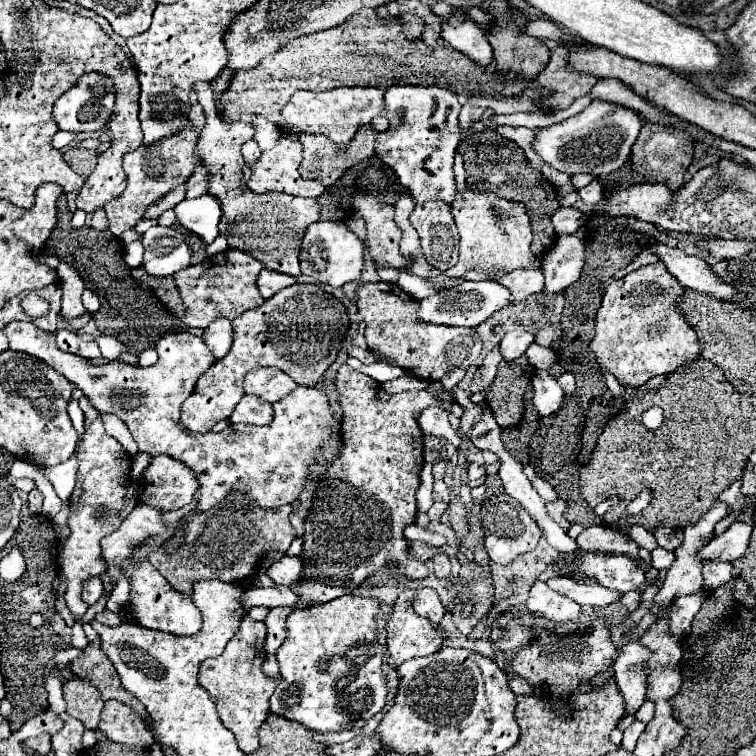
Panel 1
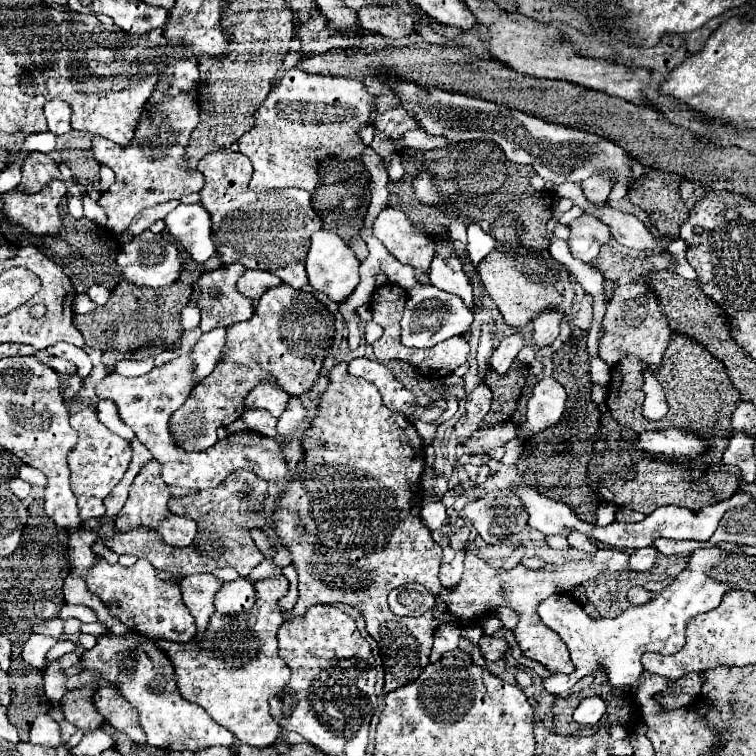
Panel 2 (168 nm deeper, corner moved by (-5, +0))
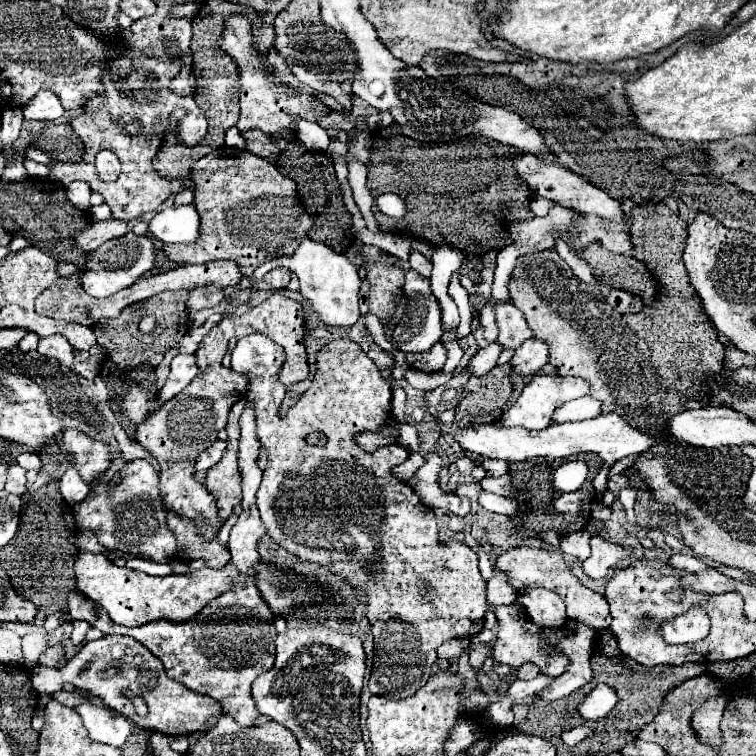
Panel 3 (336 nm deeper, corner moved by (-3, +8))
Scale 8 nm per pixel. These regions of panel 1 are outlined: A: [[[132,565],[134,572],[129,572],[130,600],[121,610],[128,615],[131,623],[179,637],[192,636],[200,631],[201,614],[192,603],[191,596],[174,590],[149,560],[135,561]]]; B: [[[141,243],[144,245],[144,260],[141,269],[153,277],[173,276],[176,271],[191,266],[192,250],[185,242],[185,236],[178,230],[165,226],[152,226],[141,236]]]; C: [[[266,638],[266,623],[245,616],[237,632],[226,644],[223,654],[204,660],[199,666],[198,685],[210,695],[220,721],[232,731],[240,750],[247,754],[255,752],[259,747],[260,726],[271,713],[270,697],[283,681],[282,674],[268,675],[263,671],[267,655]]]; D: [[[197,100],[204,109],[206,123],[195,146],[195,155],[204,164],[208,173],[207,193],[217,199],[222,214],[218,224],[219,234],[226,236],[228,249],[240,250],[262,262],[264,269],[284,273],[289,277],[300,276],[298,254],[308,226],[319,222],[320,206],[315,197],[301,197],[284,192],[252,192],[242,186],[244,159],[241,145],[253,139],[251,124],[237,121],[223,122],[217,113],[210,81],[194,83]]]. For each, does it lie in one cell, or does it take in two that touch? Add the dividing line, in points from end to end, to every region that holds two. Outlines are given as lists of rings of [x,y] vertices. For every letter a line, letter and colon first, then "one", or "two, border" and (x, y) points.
A: one
B: one
C: one
D: one

